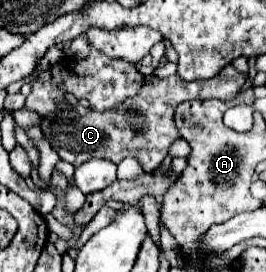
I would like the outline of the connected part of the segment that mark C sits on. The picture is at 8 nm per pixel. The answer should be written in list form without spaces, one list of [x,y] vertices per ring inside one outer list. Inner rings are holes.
[[[233,65],[221,69],[221,73],[209,81],[185,83],[177,81],[175,75],[169,79],[151,79],[139,89],[135,97],[131,97],[113,111],[89,111],[87,115],[77,115],[71,109],[61,109],[49,115],[41,115],[41,131],[51,143],[53,151],[57,151],[59,159],[71,163],[73,167],[79,167],[93,157],[109,159],[115,165],[121,163],[125,157],[133,157],[141,163],[145,171],[153,173],[161,167],[173,141],[181,139],[181,133],[173,121],[175,107],[183,101],[201,97],[229,101],[239,93],[243,83],[245,75],[237,73]]]

